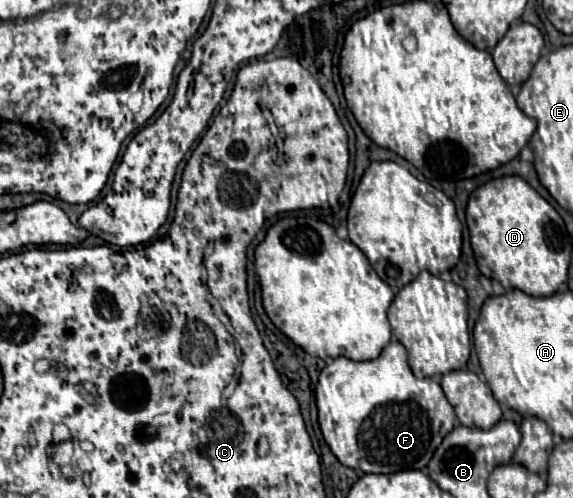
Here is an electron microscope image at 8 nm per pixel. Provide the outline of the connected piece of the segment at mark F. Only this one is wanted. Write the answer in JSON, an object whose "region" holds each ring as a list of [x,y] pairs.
{"region":[[[401,342],[387,344],[379,358],[367,362],[353,362],[345,356],[335,358],[319,374],[315,400],[317,408],[321,406],[319,426],[331,452],[343,466],[371,474],[393,474],[401,470],[425,468],[439,442],[453,430],[455,424],[455,410],[447,402],[439,382],[433,378],[413,376],[407,364],[407,350]]]}

